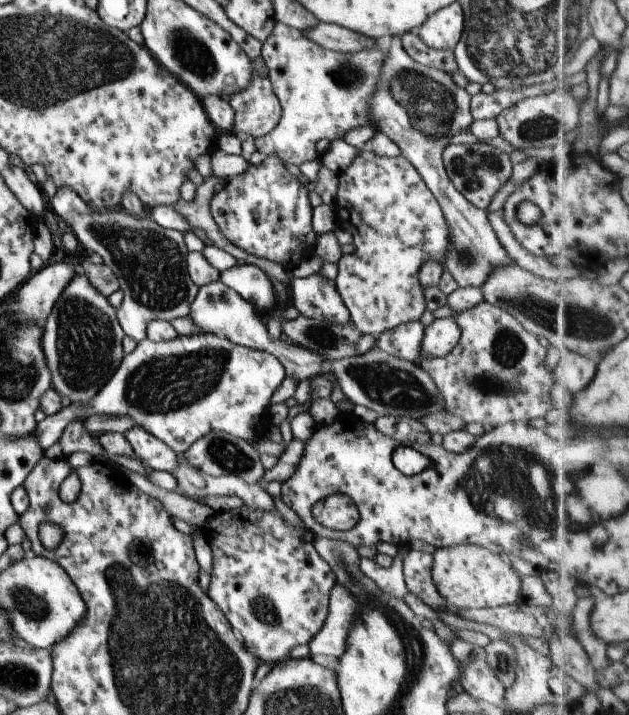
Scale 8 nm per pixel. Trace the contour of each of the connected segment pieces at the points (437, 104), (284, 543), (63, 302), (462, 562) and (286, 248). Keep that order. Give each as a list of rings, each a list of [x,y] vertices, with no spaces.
[[[394,36],[390,40],[392,40],[392,48],[387,48],[386,58],[382,64],[382,74],[376,80],[376,90],[370,100],[373,127],[376,131],[386,134],[400,147],[402,155],[414,166],[436,198],[444,218],[448,222],[448,230],[450,230],[450,242],[448,242],[448,250],[444,256],[444,268],[450,271],[460,288],[480,287],[486,282],[486,274],[490,274],[492,268],[512,266],[515,262],[504,250],[504,246],[500,244],[498,235],[487,218],[487,212],[473,206],[454,187],[444,169],[443,153],[448,146],[448,141],[452,136],[468,130],[474,122],[471,114],[471,93],[464,88],[458,88],[450,73],[432,66],[424,66],[410,58],[410,55],[406,54],[400,38]]]
[[[239,503],[236,509],[216,512],[207,520],[205,531],[213,560],[208,596],[226,615],[246,650],[258,662],[275,665],[290,658],[290,650],[294,646],[309,644],[324,626],[330,590],[336,584],[334,570],[318,554],[313,542],[306,542],[302,537],[302,532],[310,530],[296,528],[286,522],[276,507],[274,510],[256,510],[248,504]]]
[[[82,272],[82,274],[74,276],[72,282],[64,288],[64,292],[60,294],[60,298],[54,304],[50,316],[46,318],[42,327],[42,352],[44,352],[46,364],[50,368],[53,390],[61,396],[68,395],[68,398],[71,398],[70,406],[72,404],[84,404],[84,402],[92,400],[112,378],[125,355],[122,346],[125,334],[118,322],[116,309],[112,307],[104,294],[100,294],[90,284],[86,274]]]
[[[464,544],[437,548],[433,553],[432,580],[438,594],[454,610],[460,608],[496,608],[522,601],[520,575],[514,570],[504,555],[494,554],[483,546]]]
[[[268,155],[262,164],[250,165],[243,174],[226,180],[222,191],[210,202],[211,216],[226,240],[252,256],[282,264],[289,271],[313,252],[319,238],[312,228],[312,212],[306,184],[290,174],[275,155]]]

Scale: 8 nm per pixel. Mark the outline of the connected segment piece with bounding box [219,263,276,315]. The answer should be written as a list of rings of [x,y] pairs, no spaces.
[[[254,264],[236,265],[220,272],[219,281],[251,302],[261,315],[276,308],[276,294],[271,280]]]

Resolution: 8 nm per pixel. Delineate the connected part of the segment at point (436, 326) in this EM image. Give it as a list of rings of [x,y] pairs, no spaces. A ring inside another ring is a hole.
[[[452,317],[435,319],[426,326],[419,358],[440,358],[446,356],[458,344],[460,328]]]

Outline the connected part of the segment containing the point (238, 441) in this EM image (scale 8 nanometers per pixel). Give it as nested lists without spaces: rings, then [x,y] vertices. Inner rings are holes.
[[[207,432],[186,450],[184,456],[194,468],[198,468],[206,476],[234,475],[248,484],[255,484],[262,480],[262,476],[265,474],[265,468],[261,460],[262,455],[258,454],[248,441],[227,432]]]

